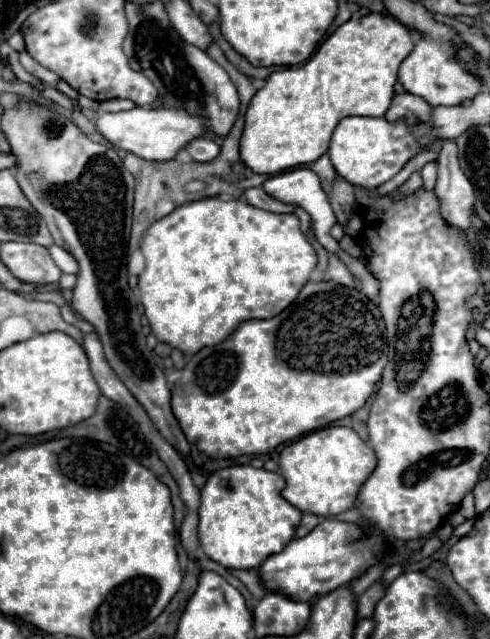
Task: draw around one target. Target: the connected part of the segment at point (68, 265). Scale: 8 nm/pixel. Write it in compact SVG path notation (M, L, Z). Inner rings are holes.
M53 245L49 249L53 261L57 263L57 267L63 271L63 273L71 273L71 275L77 275L79 273L79 263L75 261L75 257L71 257L71 253L67 253L63 247L57 247Z

